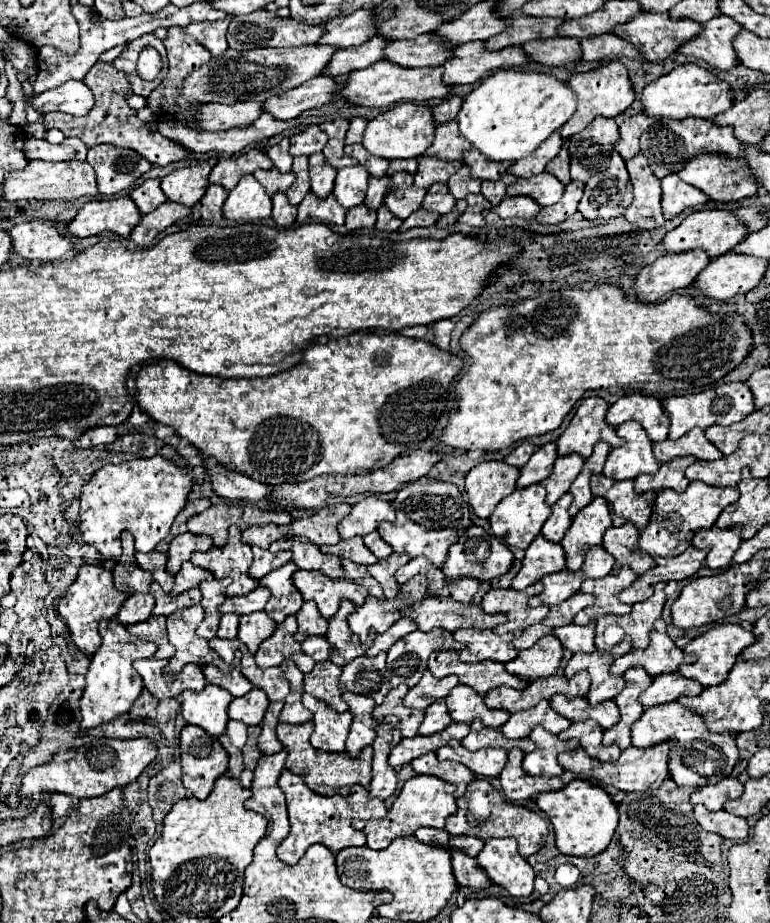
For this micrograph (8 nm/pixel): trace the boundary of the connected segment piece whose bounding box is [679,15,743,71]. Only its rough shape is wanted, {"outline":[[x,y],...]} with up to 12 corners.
{"outline":[[725,15],[703,25],[679,53],[727,71],[739,65],[733,37],[743,27]]}

